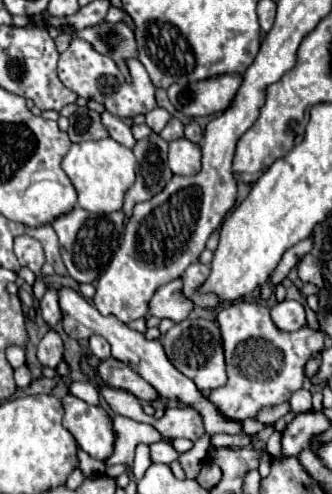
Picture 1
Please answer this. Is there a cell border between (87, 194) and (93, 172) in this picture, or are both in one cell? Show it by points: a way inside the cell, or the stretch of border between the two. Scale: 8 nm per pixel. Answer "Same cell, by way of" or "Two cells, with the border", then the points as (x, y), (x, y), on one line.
Same cell, by way of (89, 183)

